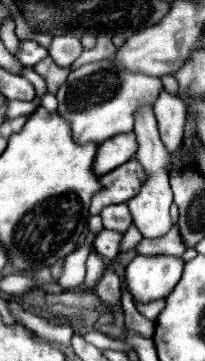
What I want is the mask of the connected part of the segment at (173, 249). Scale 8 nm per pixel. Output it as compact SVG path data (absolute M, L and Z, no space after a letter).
M174 225L160 239L142 239L140 245L136 247L136 251L140 255L176 255L176 257L182 257L182 253L186 251L186 245L184 245L184 241L180 237L178 227Z

